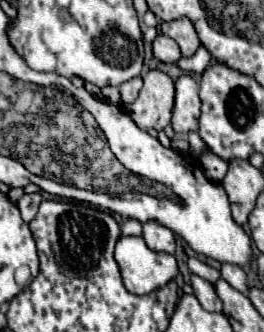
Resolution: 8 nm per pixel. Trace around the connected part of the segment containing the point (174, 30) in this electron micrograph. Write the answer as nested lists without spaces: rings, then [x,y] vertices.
[[[176,18],[170,22],[162,22],[160,30],[164,36],[178,42],[182,56],[192,56],[196,52],[196,48],[200,46],[198,34],[196,34],[196,30],[188,18]]]

